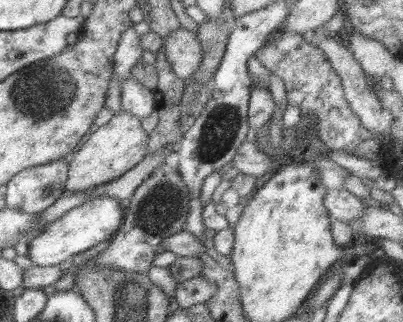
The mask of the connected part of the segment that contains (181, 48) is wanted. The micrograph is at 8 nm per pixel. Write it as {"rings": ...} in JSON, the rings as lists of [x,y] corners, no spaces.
{"rings":[[[184,27],[173,30],[164,44],[165,56],[178,78],[187,81],[203,63],[203,46],[196,32]]]}

